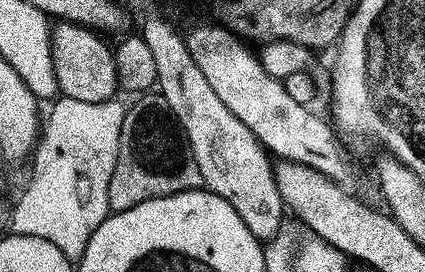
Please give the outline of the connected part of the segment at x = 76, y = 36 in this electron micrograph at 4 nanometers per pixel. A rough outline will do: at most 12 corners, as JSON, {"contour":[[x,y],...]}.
{"contour":[[58,21],[50,48],[58,90],[108,101],[119,90],[111,44]]}

